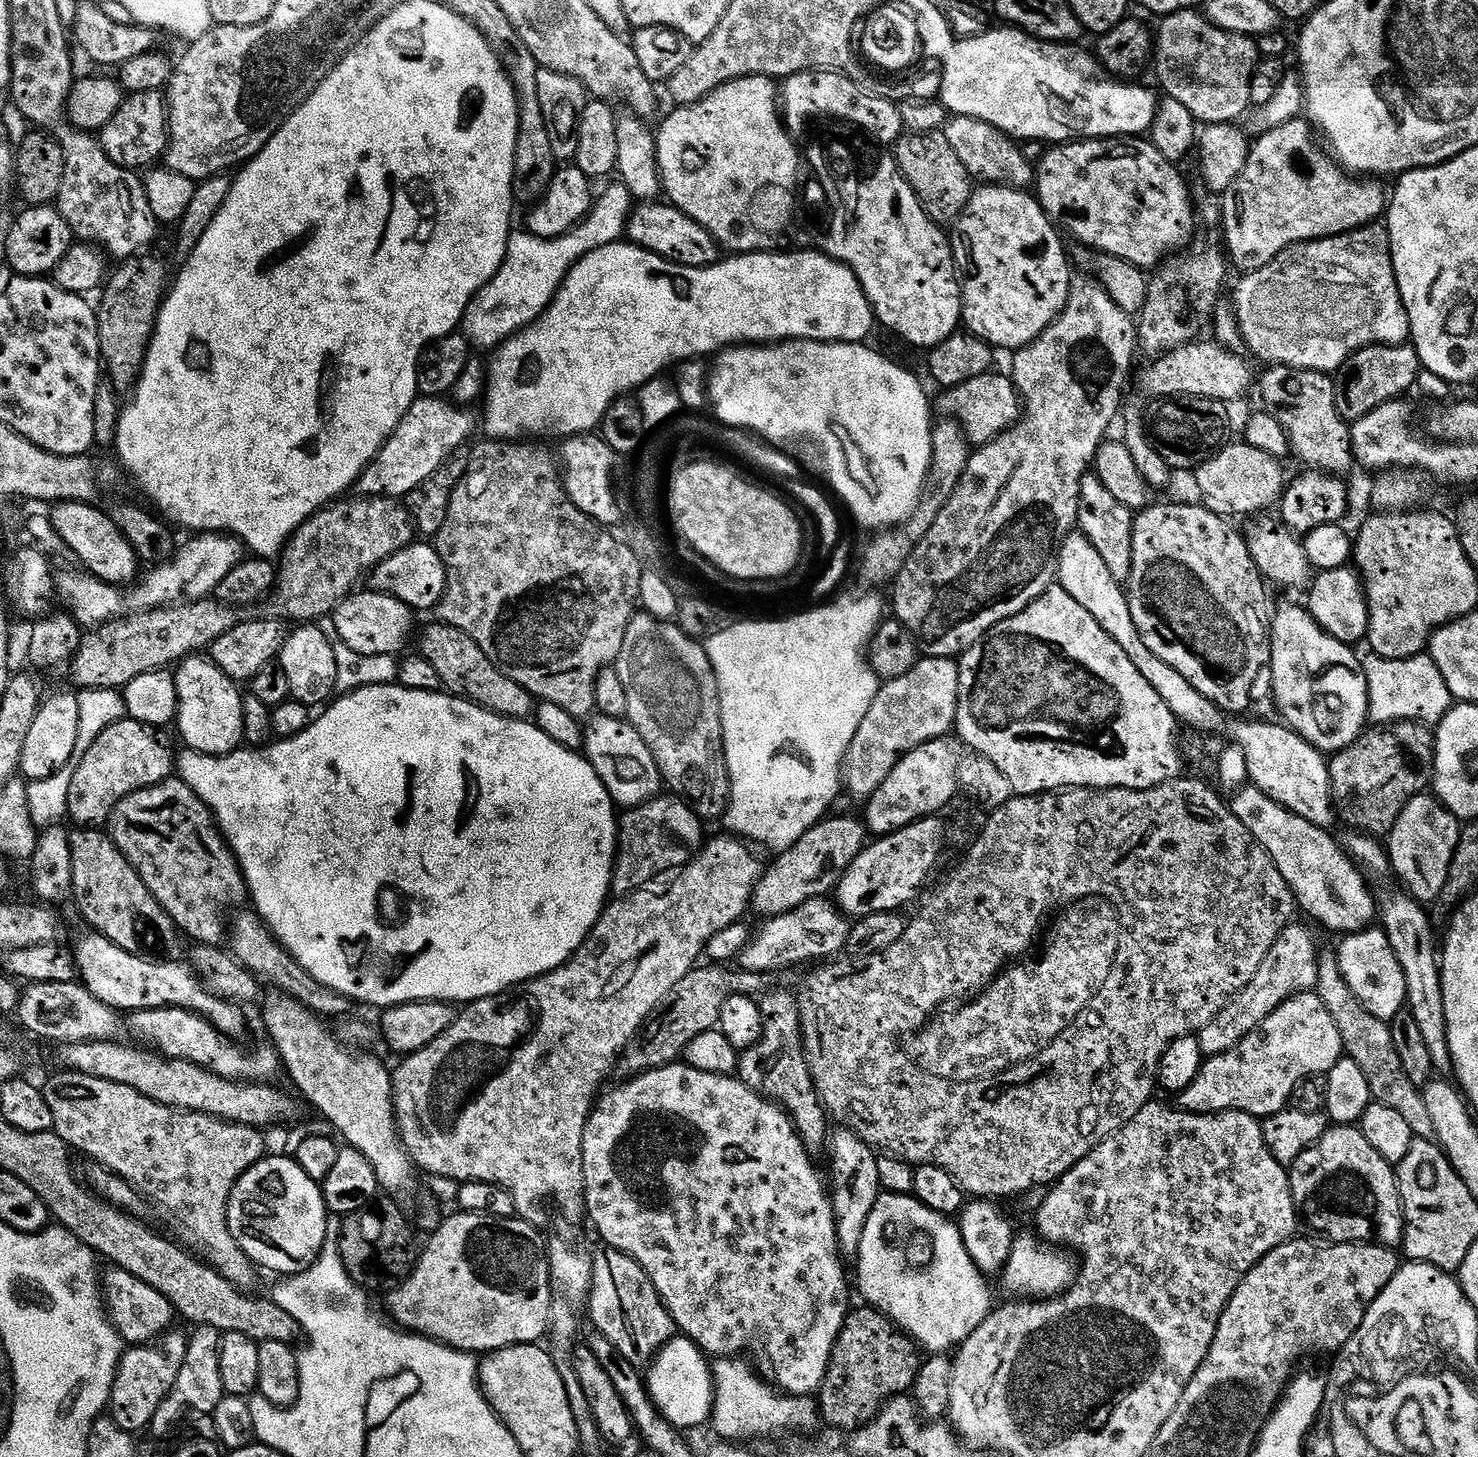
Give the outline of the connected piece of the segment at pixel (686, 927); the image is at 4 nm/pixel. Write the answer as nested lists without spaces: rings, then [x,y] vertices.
[[[723,834],[717,840],[709,839],[703,845],[702,851],[691,862],[684,865],[680,876],[665,892],[641,890],[632,895],[617,899],[605,907],[600,921],[592,930],[592,935],[584,941],[579,952],[560,968],[548,972],[539,980],[531,981],[536,987],[536,996],[540,996],[540,1012],[544,1012],[544,1020],[540,1020],[540,1036],[506,1036],[506,1018],[504,1018],[504,1004],[502,1004],[502,1024],[496,1024],[496,1003],[493,1000],[478,1000],[467,1010],[457,1015],[449,1028],[445,1030],[430,1046],[405,1056],[400,1065],[392,1072],[392,1106],[396,1109],[396,1127],[400,1133],[400,1141],[412,1158],[417,1169],[429,1172],[432,1176],[441,1176],[444,1180],[480,1181],[494,1185],[506,1191],[515,1204],[517,1217],[525,1224],[542,1228],[548,1216],[545,1206],[540,1203],[548,1198],[554,1198],[563,1218],[568,1222],[581,1220],[587,1213],[585,1202],[585,1170],[582,1162],[582,1142],[584,1141],[584,1127],[588,1124],[588,1117],[594,1111],[598,1095],[596,1091],[600,1083],[607,1078],[618,1064],[618,1057],[629,1044],[637,1039],[638,1033],[645,1027],[646,1021],[657,1011],[664,999],[678,986],[680,981],[688,976],[697,967],[696,959],[702,956],[705,945],[713,936],[723,933],[735,920],[749,911],[752,903],[752,894],[756,891],[762,877],[762,864],[756,861],[753,849],[745,843],[739,842],[731,835]]]

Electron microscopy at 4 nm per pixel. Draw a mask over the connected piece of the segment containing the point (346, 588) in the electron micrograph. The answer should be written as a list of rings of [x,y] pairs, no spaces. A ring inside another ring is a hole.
[[[360,498],[357,501],[357,504],[337,503],[317,512],[287,541],[278,560],[278,575],[270,596],[273,617],[284,622],[319,622],[325,617],[331,617],[339,604],[357,591],[356,583],[363,576],[365,579],[383,560],[413,543],[414,520],[409,509],[407,512],[400,505],[403,503],[392,498]]]

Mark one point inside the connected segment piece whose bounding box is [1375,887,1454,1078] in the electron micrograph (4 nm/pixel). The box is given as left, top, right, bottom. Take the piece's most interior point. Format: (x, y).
(1406, 926)

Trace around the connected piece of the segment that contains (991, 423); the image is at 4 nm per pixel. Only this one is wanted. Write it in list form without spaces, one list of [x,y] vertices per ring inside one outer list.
[[[989,374],[979,376],[957,388],[941,391],[938,412],[944,418],[951,418],[964,430],[964,437],[972,446],[992,446],[1004,433],[1021,421],[1022,403],[1020,393],[1016,391],[1007,375]]]

